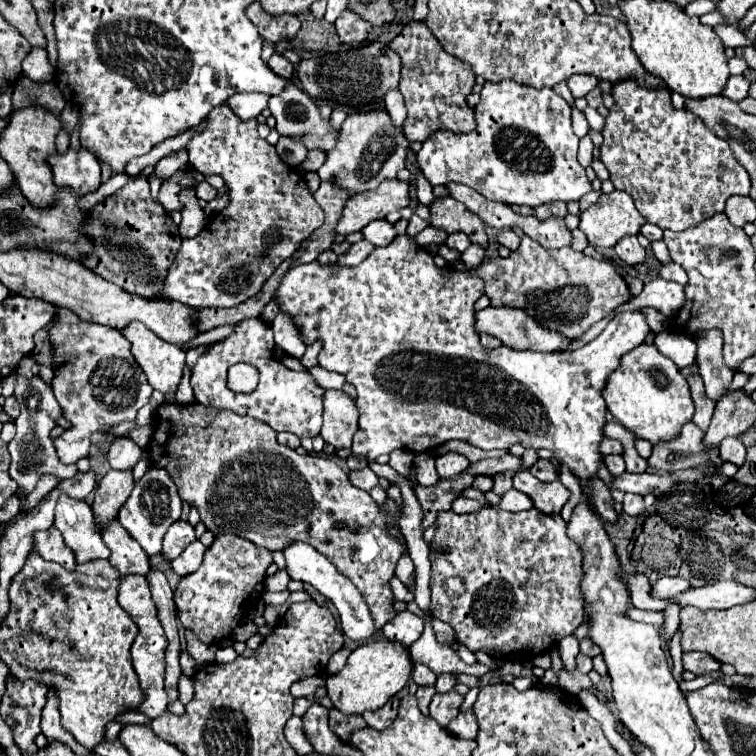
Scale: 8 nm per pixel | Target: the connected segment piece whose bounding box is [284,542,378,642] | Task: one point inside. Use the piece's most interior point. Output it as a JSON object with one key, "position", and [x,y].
{"position":[304,564]}

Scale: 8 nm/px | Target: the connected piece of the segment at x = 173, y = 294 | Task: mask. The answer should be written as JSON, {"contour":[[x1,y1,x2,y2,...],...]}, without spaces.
{"contour":[[226,102,222,106,216,106,208,114,204,130,190,138,186,150,190,156,190,164,200,174,218,174,224,178,226,186,230,188,230,204,222,212,214,214,208,226,196,238,182,240,180,254,172,264,172,270,168,270,164,294,166,298,194,308,230,308,246,302,248,298,260,292,260,288,272,276,272,272,286,258,290,258,314,230,318,230,324,224,324,212,316,204,314,196,308,192,304,176,296,168,286,166,276,154,274,146,270,146,266,140,260,140,256,130,256,118,242,122]]}

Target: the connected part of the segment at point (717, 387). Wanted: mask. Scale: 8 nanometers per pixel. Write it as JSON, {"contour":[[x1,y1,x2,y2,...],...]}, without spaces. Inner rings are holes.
{"contour":[[708,330,704,334,698,334,696,344,698,344,698,356,696,356,698,372,704,378,708,398,716,402,724,396,734,376,734,372,724,364,724,358,722,358,722,346,724,346,722,332]]}

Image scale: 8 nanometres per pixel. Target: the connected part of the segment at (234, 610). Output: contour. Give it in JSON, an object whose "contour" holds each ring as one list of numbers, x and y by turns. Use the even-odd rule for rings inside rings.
{"contour":[[222,534,210,548,206,548,202,566,180,580,174,592,174,604,184,628,190,628,200,642,214,644,232,636,242,616,264,592,264,576,272,564,272,552,252,546,252,542,236,536]]}

